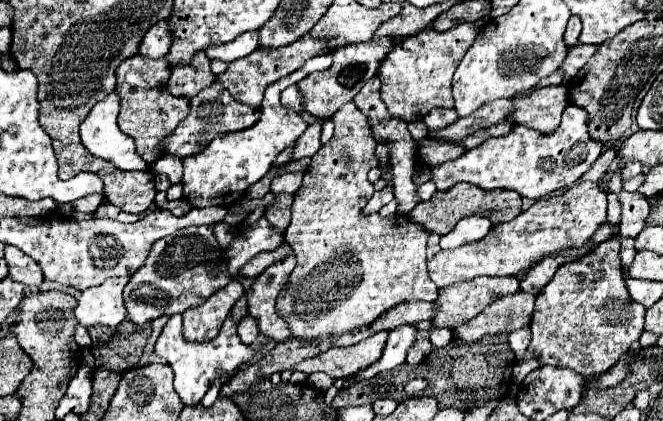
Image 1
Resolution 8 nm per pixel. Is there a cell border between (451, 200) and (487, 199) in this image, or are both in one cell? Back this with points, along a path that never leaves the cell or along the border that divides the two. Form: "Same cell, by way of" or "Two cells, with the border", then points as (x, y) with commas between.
Same cell, by way of (469, 203)

